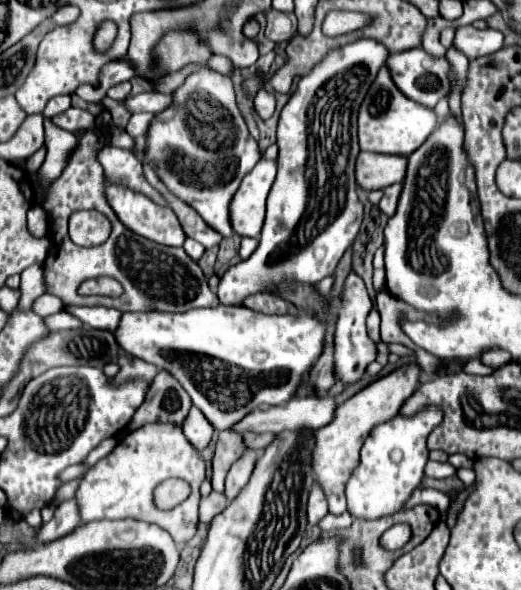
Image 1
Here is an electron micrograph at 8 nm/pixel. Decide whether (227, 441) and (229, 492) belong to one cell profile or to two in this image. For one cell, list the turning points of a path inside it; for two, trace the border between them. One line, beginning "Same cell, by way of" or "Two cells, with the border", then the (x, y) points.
Two cells, with the border (223, 493), (225, 488), (225, 479), (228, 475), (228, 472), (230, 471), (230, 468), (242, 456), (244, 456), (244, 454), (249, 449)

